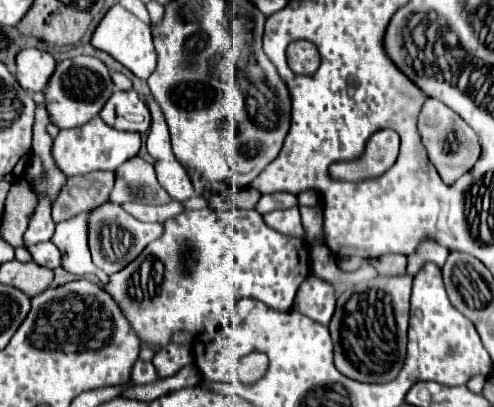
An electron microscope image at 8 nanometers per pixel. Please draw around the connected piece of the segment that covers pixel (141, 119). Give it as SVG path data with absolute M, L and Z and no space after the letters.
M134 89L114 91L114 95L100 111L100 117L104 119L106 125L118 131L144 133L150 129L150 111L144 99Z

